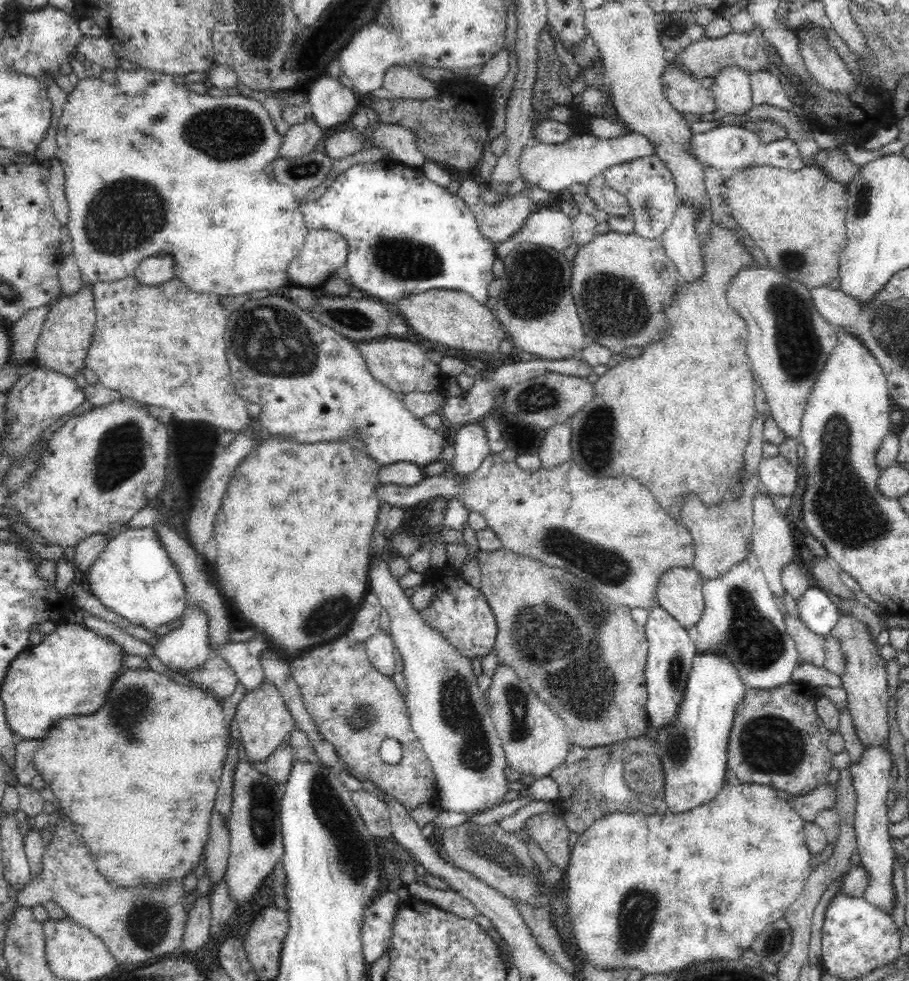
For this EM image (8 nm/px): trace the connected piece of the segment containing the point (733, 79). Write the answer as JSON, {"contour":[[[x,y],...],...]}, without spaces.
{"contour":[[[726,65],[714,76],[712,95],[721,114],[744,114],[752,104],[749,74],[736,65]]]}

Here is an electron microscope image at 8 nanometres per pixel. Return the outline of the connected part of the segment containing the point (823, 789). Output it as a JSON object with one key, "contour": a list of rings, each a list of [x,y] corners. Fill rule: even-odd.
{"contour":[[[827,783],[820,784],[805,795],[792,795],[787,804],[805,824],[814,824],[816,814],[822,810],[832,809],[836,800],[835,785]]]}

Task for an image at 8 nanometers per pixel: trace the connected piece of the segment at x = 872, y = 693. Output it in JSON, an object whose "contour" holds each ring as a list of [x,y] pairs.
{"contour":[[[840,612],[840,618],[831,630],[830,636],[838,638],[846,666],[841,674],[843,688],[847,692],[847,702],[852,715],[856,734],[865,748],[879,746],[886,750],[888,744],[888,678],[886,677],[886,661],[878,653],[879,645],[872,641],[868,627],[849,616],[848,612]]]}

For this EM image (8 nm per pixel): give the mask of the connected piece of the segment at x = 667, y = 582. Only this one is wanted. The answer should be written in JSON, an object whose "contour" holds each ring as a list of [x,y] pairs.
{"contour":[[[693,567],[672,568],[661,577],[655,602],[680,626],[692,628],[704,612],[703,582],[703,576]]]}

